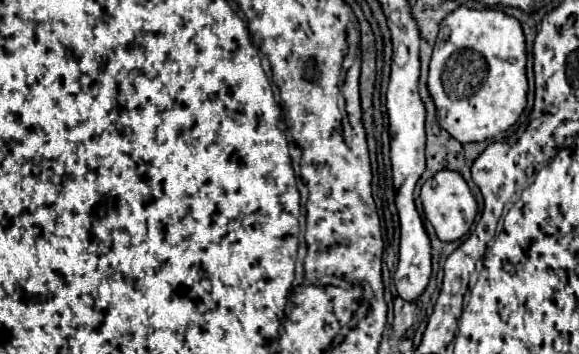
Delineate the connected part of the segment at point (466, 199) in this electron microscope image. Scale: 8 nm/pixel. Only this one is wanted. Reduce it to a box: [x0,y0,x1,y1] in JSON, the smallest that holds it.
[420,169,478,241]

